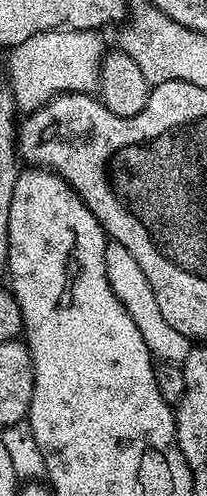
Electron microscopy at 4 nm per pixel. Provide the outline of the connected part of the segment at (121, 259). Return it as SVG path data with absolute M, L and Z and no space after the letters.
M109 241L105 244L105 264L107 265L107 281L111 289L115 289L115 297L119 297L123 309L131 313L131 321L135 321L139 333L143 333L143 341L147 341L150 355L154 360L162 363L184 364L191 350L191 340L183 333L179 333L179 329L167 325L163 313L159 313L155 293L151 293L151 285L147 285L147 277L143 274L143 269L139 269L135 257L131 257L131 253L123 249L123 245Z

